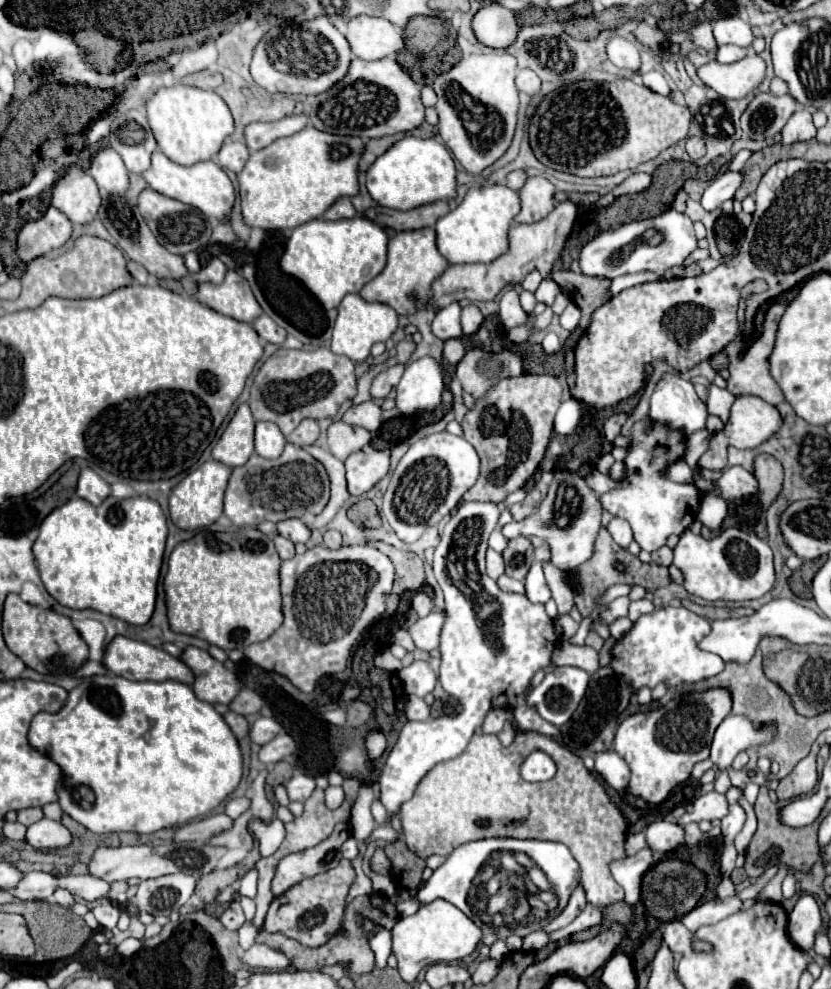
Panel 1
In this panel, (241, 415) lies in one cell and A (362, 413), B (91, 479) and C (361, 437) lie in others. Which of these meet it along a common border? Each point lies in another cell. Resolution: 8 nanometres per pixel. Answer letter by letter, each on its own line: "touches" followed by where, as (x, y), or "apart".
A: apart
B: apart
C: apart

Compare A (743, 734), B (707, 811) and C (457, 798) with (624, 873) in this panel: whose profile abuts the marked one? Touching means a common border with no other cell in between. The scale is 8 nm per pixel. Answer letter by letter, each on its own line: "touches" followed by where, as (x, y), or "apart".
A: apart
B: apart
C: touches (614, 877)

